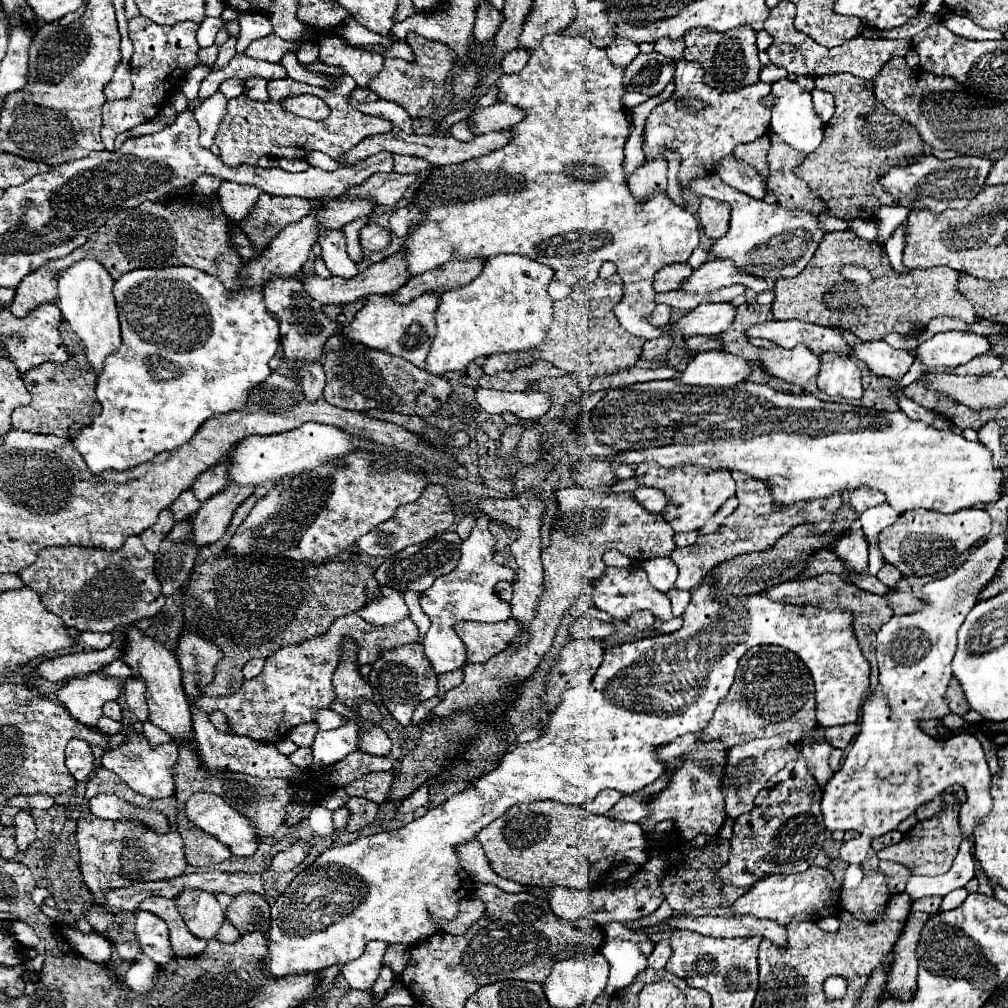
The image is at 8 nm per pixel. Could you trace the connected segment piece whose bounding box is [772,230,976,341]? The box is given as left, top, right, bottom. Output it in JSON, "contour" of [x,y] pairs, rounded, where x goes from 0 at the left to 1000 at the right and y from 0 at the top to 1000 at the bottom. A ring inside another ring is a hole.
{"contour":[[[823,230],[813,240],[808,256],[802,260],[802,264],[796,268],[796,272],[788,276],[774,276],[768,282],[768,300],[766,300],[766,313],[770,317],[798,317],[806,321],[815,323],[835,323],[835,327],[842,327],[856,338],[875,337],[883,329],[891,331],[905,331],[911,327],[911,323],[919,323],[929,313],[944,313],[950,317],[956,317],[960,321],[968,319],[968,312],[964,302],[950,292],[948,286],[950,270],[944,266],[921,266],[921,268],[903,268],[901,272],[891,272],[881,262],[881,254],[877,246],[869,240],[859,240],[845,230]],[[837,264],[857,264],[867,274],[867,280],[857,284],[843,280],[835,274]]]}

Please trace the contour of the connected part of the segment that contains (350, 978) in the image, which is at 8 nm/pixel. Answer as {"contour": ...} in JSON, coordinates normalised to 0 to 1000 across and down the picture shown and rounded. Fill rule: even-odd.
{"contour":[[[367,934],[361,946],[355,952],[351,952],[339,960],[339,966],[341,966],[343,974],[347,976],[347,980],[369,982],[369,978],[375,970],[375,964],[379,960],[379,950],[381,950],[383,940],[385,940],[385,937],[381,934]]]}

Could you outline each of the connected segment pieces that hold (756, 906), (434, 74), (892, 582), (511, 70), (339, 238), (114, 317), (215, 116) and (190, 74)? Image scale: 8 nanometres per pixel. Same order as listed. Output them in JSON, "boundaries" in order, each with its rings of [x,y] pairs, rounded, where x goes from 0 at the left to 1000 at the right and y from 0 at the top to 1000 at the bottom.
{"boundaries":[[[[804,859],[794,867],[768,867],[766,871],[756,871],[756,875],[748,877],[738,889],[724,897],[726,909],[750,909],[762,911],[776,919],[784,915],[810,915],[817,909],[831,907],[833,899],[833,877],[827,873],[821,861]]],[[[405,34],[403,42],[409,46],[413,60],[411,62],[401,62],[397,58],[381,60],[379,69],[367,79],[365,87],[371,89],[375,93],[375,97],[397,103],[407,113],[407,117],[427,117],[437,105],[437,97],[440,93],[440,83],[448,69],[446,63],[450,60],[450,52],[442,44],[423,40],[415,34]]],[[[877,560],[875,565],[871,567],[871,575],[877,577],[881,583],[887,585],[887,581],[891,581],[891,575],[895,573],[895,569],[885,562],[885,560]]],[[[508,50],[508,52],[504,52],[500,56],[500,60],[498,60],[498,73],[512,73],[512,71],[516,71],[522,65],[524,58],[526,58],[526,54],[522,50]]],[[[317,224],[315,242],[319,244],[319,258],[323,260],[325,268],[331,274],[349,276],[355,272],[355,264],[347,258],[345,250],[343,250],[341,228],[327,228],[323,224]]],[[[89,256],[79,258],[67,268],[63,268],[58,278],[60,294],[56,298],[56,304],[62,308],[63,317],[71,323],[75,333],[81,337],[85,345],[85,355],[95,371],[101,371],[103,357],[109,351],[113,351],[113,347],[117,347],[121,339],[117,308],[115,308],[113,294],[111,294],[111,282],[113,278],[105,270],[105,266],[99,260],[89,258]]],[[[220,91],[210,93],[208,97],[204,97],[194,109],[192,109],[192,117],[198,123],[198,145],[208,147],[212,143],[212,135],[216,131],[216,125],[224,113],[224,95]]],[[[196,65],[196,67],[190,67],[183,73],[181,77],[181,85],[179,85],[179,91],[185,95],[187,101],[192,101],[192,97],[196,95],[196,89],[198,89],[198,81],[208,73],[208,67],[204,65]]]]}

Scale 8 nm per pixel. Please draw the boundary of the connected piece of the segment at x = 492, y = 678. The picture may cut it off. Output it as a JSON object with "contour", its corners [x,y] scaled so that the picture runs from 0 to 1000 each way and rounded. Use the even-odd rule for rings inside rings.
{"contour":[[[567,482],[560,486],[552,486],[550,490],[554,508],[546,528],[546,542],[538,546],[538,562],[540,562],[540,593],[534,597],[532,613],[526,619],[526,635],[518,643],[498,645],[484,657],[462,659],[460,661],[460,677],[450,685],[442,687],[438,698],[429,704],[431,712],[442,712],[452,704],[462,704],[466,700],[482,700],[498,692],[498,683],[504,677],[518,677],[526,673],[536,653],[546,645],[552,625],[556,621],[562,605],[571,597],[573,591],[579,589],[583,581],[587,581],[599,569],[601,562],[597,558],[597,550],[601,546],[613,546],[615,550],[625,552],[627,556],[645,556],[665,552],[669,542],[669,526],[657,516],[657,510],[647,510],[639,506],[633,498],[627,496],[625,488],[619,490],[593,490],[577,482]]]}

